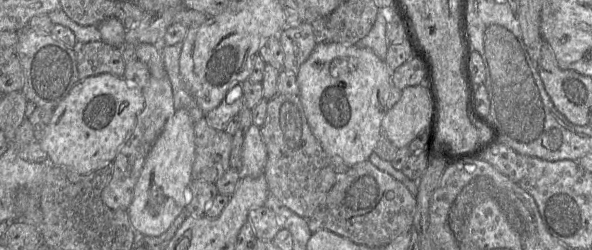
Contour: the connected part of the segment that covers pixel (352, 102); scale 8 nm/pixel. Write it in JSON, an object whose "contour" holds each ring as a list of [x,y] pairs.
{"contour":[[[341,43],[317,44],[296,74],[299,98],[313,135],[324,151],[339,157],[348,166],[367,161],[382,136],[381,123],[387,113],[386,102],[391,87],[392,71],[370,49]]]}

